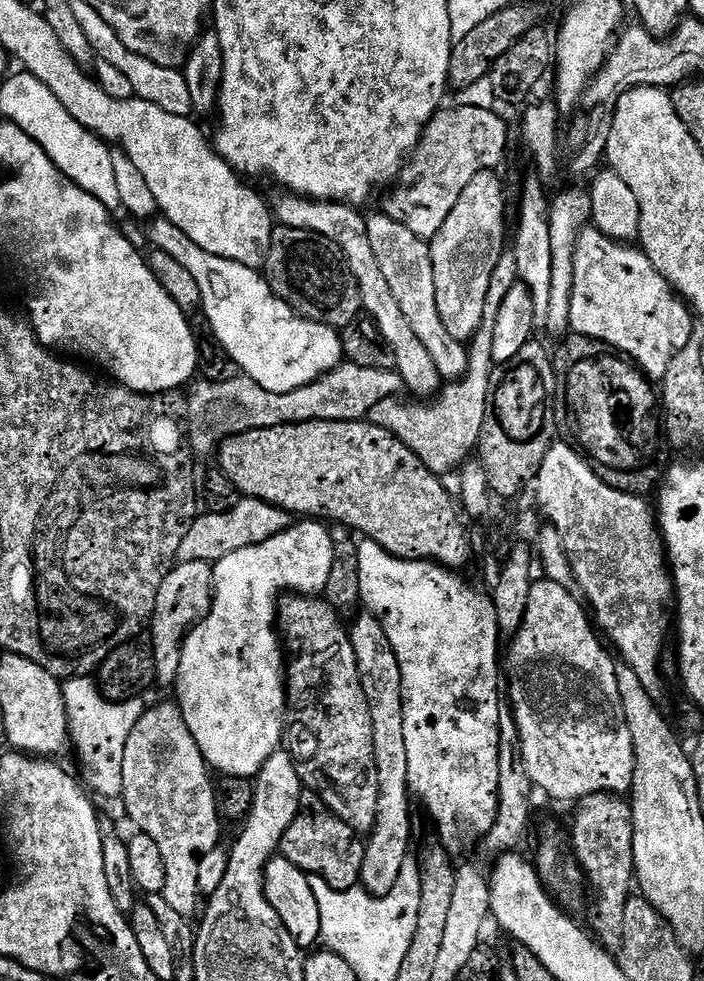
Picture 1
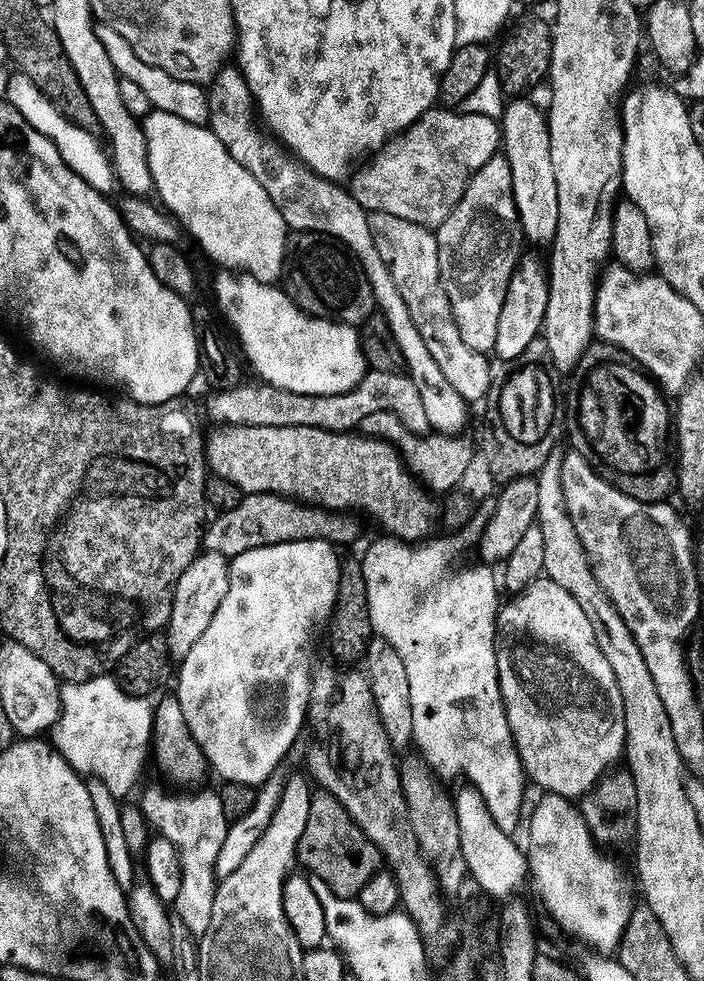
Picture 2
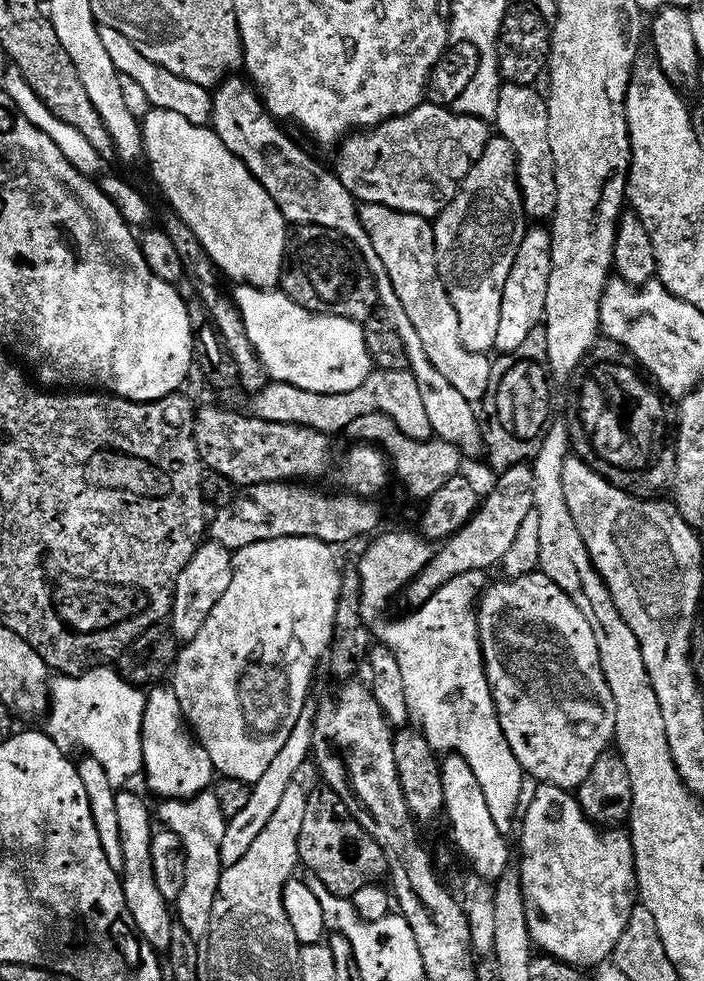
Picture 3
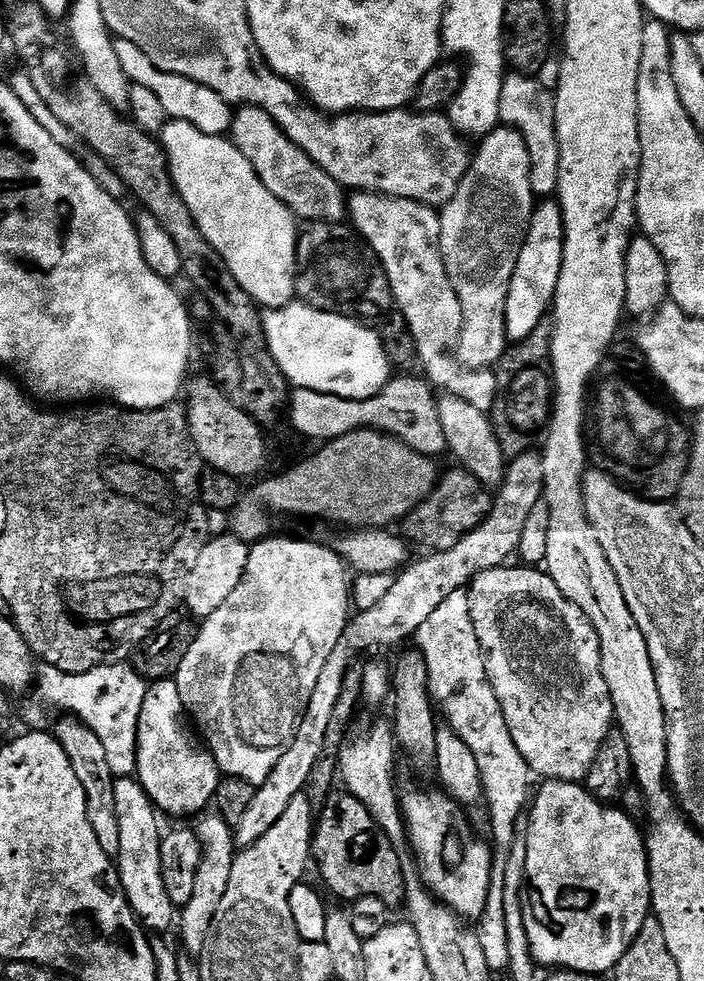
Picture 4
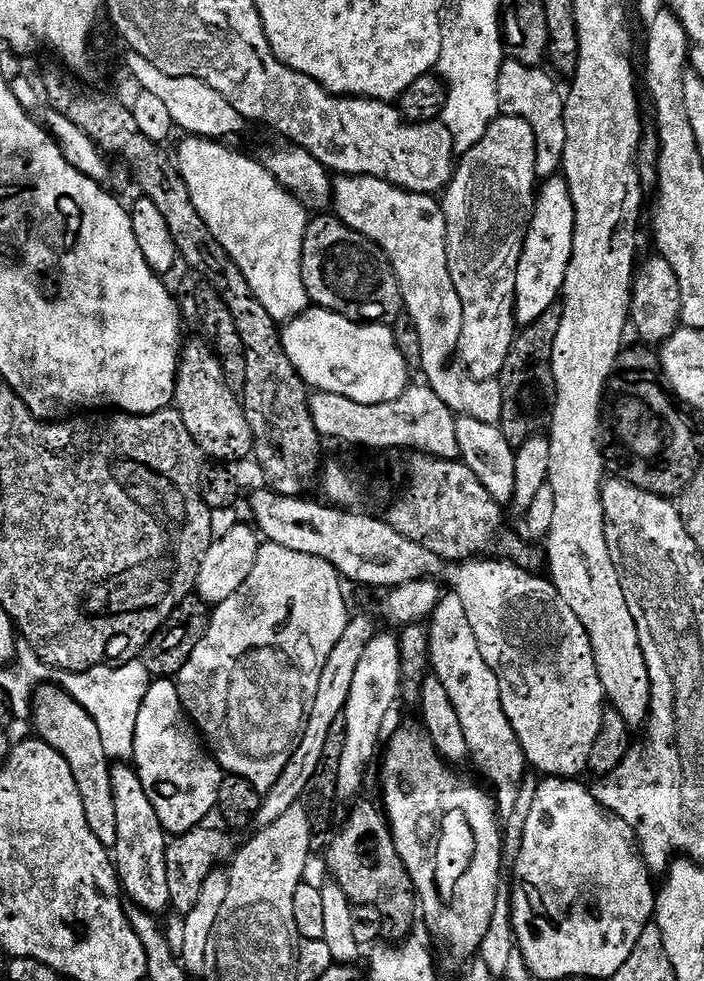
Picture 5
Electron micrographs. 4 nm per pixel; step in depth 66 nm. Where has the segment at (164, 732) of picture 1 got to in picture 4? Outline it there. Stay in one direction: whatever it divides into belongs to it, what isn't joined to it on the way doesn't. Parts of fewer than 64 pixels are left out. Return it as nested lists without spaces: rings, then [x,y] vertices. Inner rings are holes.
[[[219,814],[208,815],[201,815],[200,825],[195,825],[194,828],[201,845],[200,865],[196,870],[194,892],[190,894],[190,902],[182,906],[178,916],[178,928],[180,924],[180,932],[184,935],[183,951],[193,958],[199,957],[202,946],[206,946],[206,938],[214,922],[214,914],[218,914],[218,906],[222,906],[226,886],[230,886],[230,870],[234,859],[233,829]]]

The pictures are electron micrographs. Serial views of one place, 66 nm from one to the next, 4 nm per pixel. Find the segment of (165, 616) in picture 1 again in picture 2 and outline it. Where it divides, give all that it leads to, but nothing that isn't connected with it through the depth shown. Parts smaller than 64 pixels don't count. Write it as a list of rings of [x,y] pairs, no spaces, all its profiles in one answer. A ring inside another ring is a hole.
[[[204,552],[196,557],[191,566],[182,574],[171,593],[172,613],[168,619],[166,639],[168,655],[173,661],[183,662],[198,646],[198,638],[206,634],[210,622],[214,622],[214,614],[218,614],[218,606],[222,606],[222,598],[226,598],[226,590],[230,590],[229,557],[219,556],[213,552]]]

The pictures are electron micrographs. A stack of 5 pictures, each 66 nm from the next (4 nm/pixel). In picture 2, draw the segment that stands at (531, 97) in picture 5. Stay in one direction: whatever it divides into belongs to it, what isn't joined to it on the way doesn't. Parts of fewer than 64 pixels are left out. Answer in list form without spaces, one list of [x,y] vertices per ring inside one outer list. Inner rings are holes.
[[[516,98],[505,107],[502,117],[502,152],[510,162],[512,197],[516,203],[518,228],[532,244],[551,245],[558,230],[558,178],[554,178],[554,162],[550,158],[550,134],[543,111],[539,112],[528,98]]]

